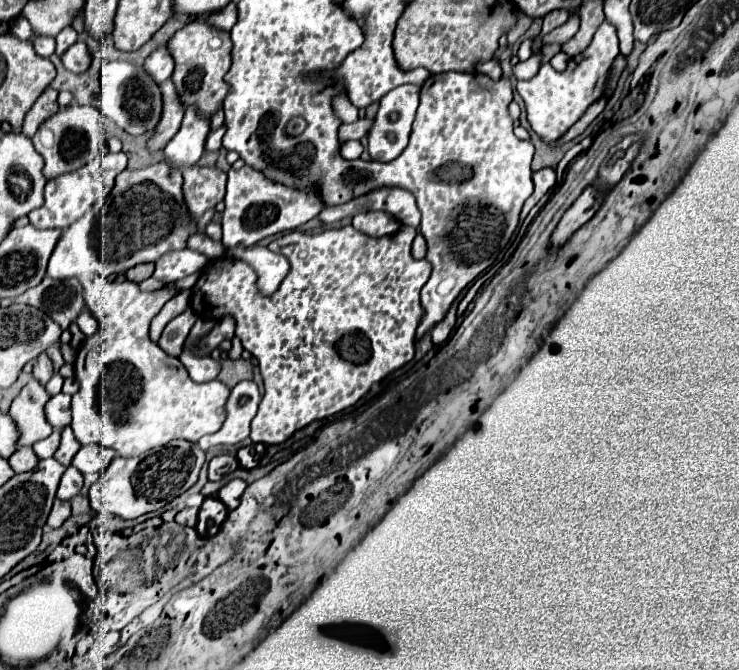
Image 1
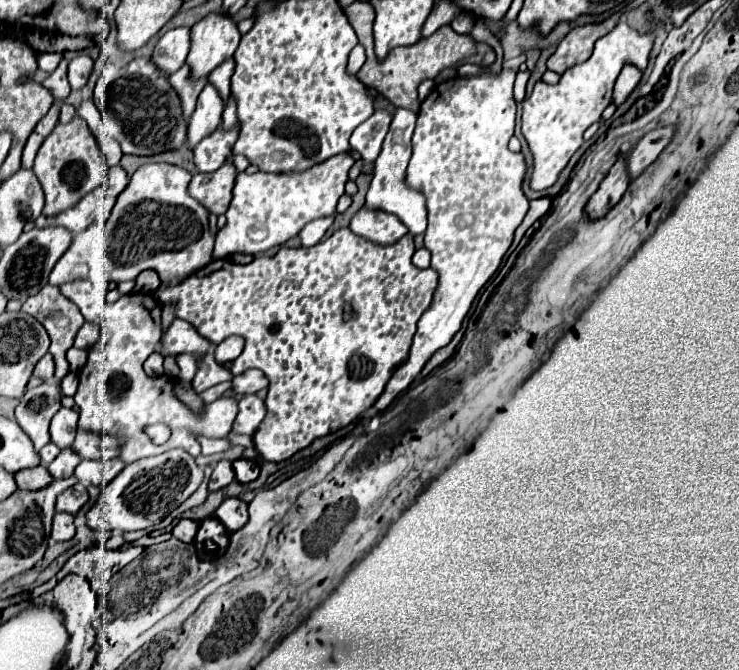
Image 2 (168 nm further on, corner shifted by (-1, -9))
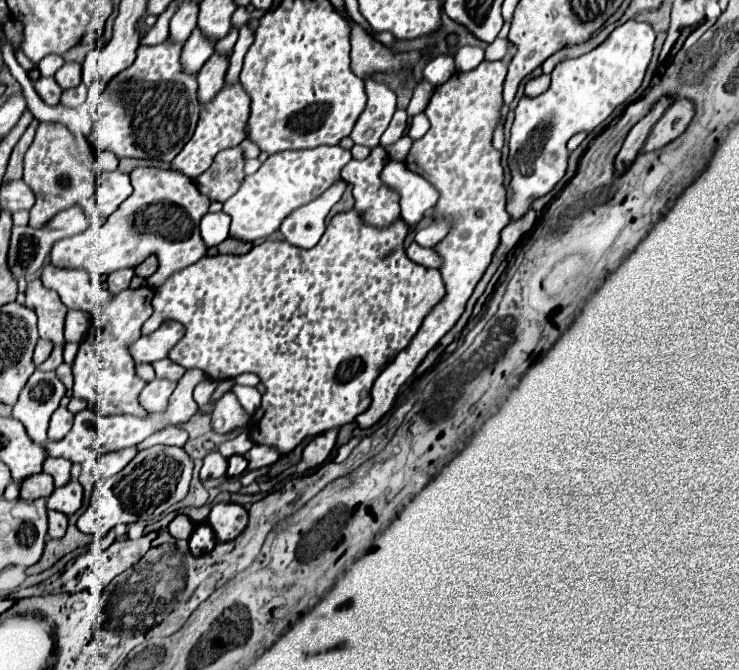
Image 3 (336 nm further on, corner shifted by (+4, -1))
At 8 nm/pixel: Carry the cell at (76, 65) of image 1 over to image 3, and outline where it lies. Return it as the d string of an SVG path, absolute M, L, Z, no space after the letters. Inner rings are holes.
M66 63L64 67L58 69L58 73L54 75L54 79L56 79L56 83L60 85L62 91L78 87L78 83L82 79L82 67L78 63Z

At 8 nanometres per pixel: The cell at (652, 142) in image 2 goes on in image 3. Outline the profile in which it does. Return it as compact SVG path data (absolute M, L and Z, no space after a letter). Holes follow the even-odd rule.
M676 99L668 107L664 117L650 131L650 137L646 139L642 151L654 151L672 143L676 137L680 137L686 131L692 117L694 117L694 103L688 99Z

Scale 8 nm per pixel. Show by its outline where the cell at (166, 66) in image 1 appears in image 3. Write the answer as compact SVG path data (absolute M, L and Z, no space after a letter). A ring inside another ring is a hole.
M182 1L170 19L170 39L174 39L176 43L184 43L196 27L196 13L196 1Z

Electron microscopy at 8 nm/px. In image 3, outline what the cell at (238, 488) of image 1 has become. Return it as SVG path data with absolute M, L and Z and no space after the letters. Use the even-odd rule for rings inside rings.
M218 503L208 515L208 525L214 529L220 543L236 539L248 525L248 511L236 503Z

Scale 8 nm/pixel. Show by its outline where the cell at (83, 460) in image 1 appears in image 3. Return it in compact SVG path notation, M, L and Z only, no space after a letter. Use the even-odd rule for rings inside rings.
M128 447L128 449L120 449L116 453L106 453L98 459L98 465L94 469L96 479L106 479L116 475L118 471L122 471L134 457L136 457L138 449L136 447Z

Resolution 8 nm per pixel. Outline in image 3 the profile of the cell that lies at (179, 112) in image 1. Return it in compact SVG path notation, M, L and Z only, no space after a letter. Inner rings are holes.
M194 29L184 43L184 51L182 51L184 69L188 69L188 73L198 73L200 67L214 53L214 45L216 45L214 41L204 41L204 37L200 37L200 29Z

